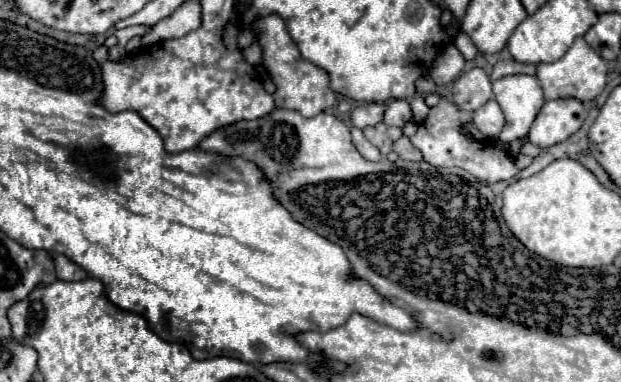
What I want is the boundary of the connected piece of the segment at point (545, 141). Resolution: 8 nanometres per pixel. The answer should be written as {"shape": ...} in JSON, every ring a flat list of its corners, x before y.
{"shape":[[575,98,547,100,531,126,529,142,533,142,539,148,559,144,567,140,571,134,575,134,585,122,585,118,587,110]]}

